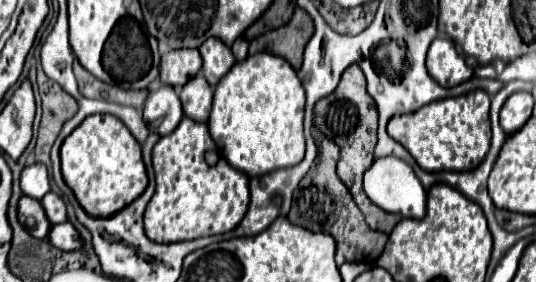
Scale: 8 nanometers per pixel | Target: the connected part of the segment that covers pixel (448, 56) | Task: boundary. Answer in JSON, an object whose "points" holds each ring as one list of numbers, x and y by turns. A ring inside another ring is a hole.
{"points":[[436,38,430,44,426,68,430,76,444,88,458,86,472,78,472,68,464,62,464,58,458,54,454,42,450,38]]}

